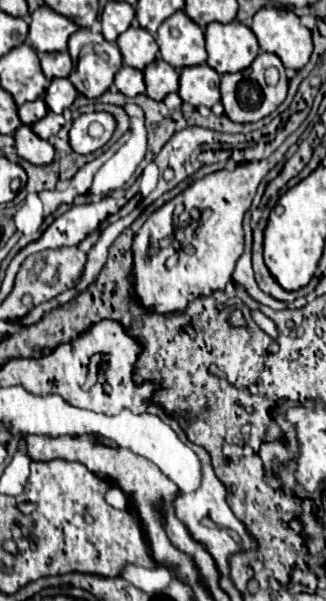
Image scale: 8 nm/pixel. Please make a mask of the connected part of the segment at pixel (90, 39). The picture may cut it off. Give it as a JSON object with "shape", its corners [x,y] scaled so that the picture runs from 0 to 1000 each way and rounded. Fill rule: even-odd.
{"shape":[[[248,47],[236,50],[218,67],[212,67],[212,90],[224,97],[224,120],[212,126],[212,133],[224,136],[224,143],[267,163],[304,163],[322,150],[334,150],[334,143],[347,140],[347,130],[359,123],[359,116],[371,113],[371,87],[359,80],[359,73],[340,73],[316,63],[316,57],[285,53],[273,47]]]}

